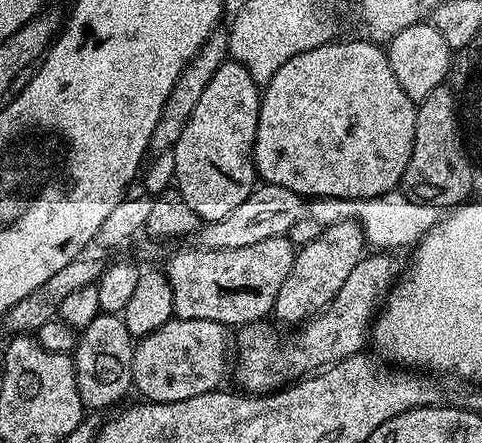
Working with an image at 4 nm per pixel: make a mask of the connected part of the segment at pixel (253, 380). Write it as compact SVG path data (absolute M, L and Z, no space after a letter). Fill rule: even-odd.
M366 254L362 261L348 274L348 282L340 286L340 294L326 307L325 312L318 313L312 320L306 321L291 336L281 336L279 329L270 322L255 322L245 325L242 332L236 336L236 368L238 364L238 380L245 391L250 394L270 394L291 382L297 382L319 370L325 370L331 364L339 364L344 358L359 355L362 348L367 347L368 337L372 332L372 325L376 309L383 303L384 297L395 283L400 272L400 264L393 260L390 254Z

